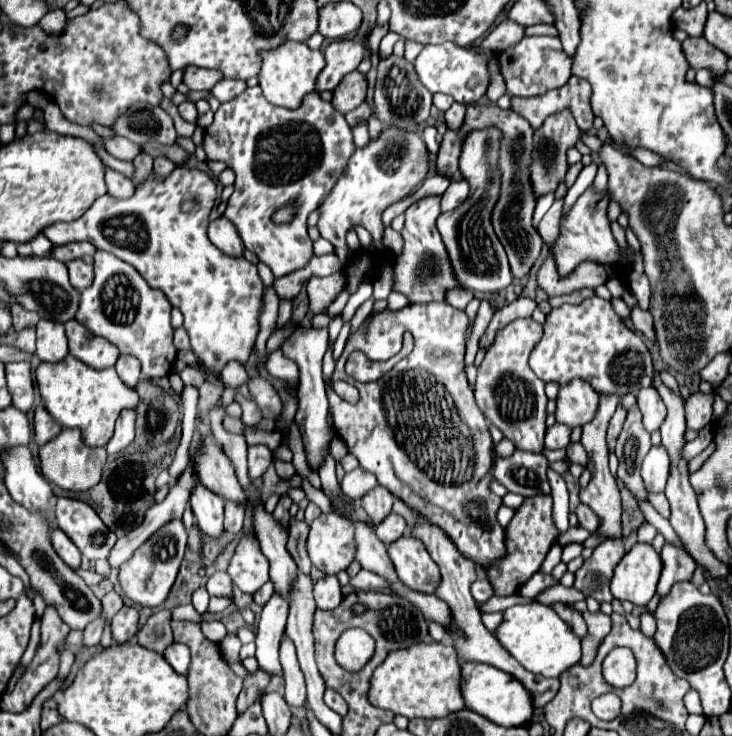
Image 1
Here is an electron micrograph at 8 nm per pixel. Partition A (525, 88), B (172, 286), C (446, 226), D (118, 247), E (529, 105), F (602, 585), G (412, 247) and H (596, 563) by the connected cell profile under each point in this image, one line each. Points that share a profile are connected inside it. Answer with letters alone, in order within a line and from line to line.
A
B D
C
E
F H
G

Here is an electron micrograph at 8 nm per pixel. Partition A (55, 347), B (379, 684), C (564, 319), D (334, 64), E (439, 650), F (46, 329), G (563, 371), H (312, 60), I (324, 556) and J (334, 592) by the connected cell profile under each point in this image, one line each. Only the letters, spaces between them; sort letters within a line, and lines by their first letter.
A F
B E
C G
D
H
I
J

